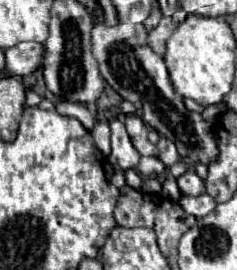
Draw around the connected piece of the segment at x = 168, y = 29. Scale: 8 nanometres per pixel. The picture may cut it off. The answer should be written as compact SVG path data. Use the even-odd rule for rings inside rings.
M162 16L160 24L148 34L148 44L150 44L150 48L158 56L164 56L164 52L166 52L166 40L172 36L172 32L176 30L176 26L178 24L170 16Z

